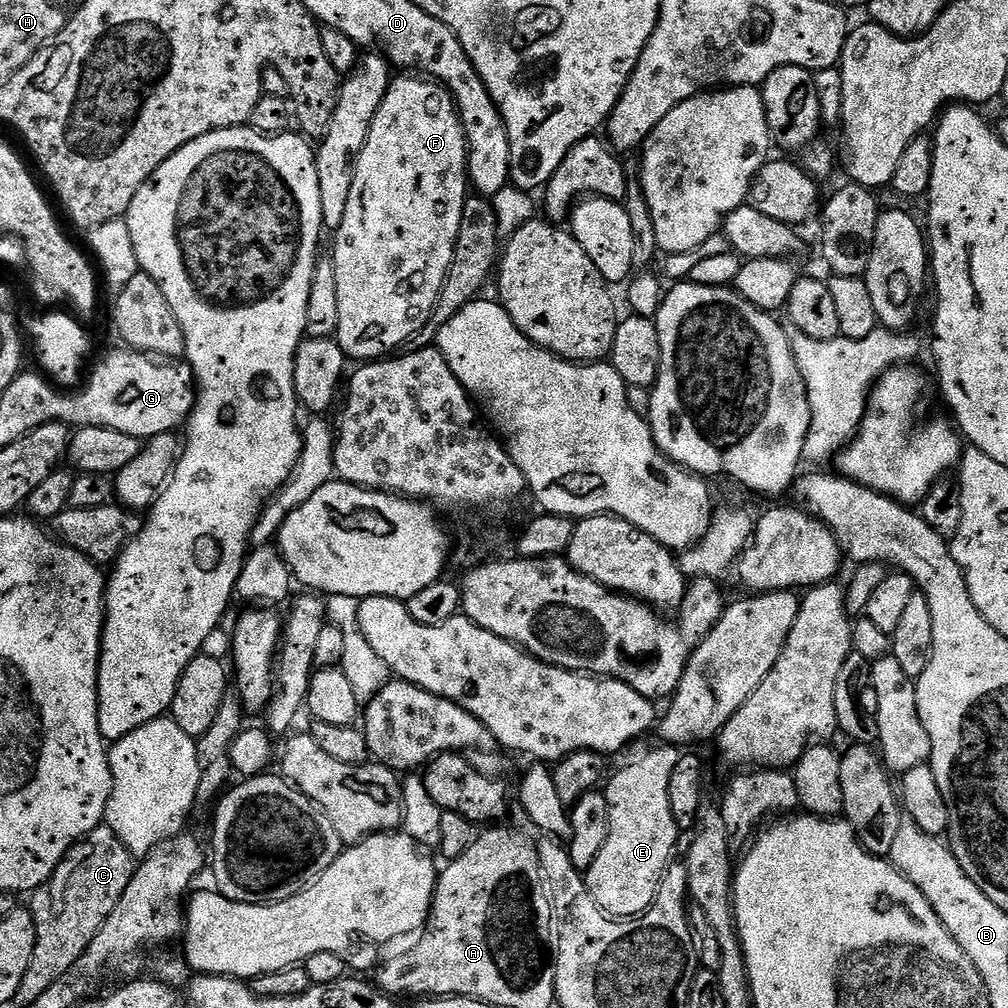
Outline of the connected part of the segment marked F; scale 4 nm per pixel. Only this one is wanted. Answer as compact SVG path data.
M416 74L401 76L404 76L401 80L387 85L382 98L382 106L378 106L378 114L374 114L374 122L370 126L368 141L362 154L356 160L354 186L350 186L350 202L346 202L346 215L342 217L342 226L334 234L336 245L333 246L332 253L330 253L330 259L334 266L334 278L338 281L338 330L334 339L342 346L344 355L356 362L375 362L403 349L411 341L412 335L415 332L421 332L424 325L428 323L452 265L458 230L462 226L462 210L470 192L468 143L464 138L464 127L456 112L456 103L452 101L451 94L431 78L421 78Z

